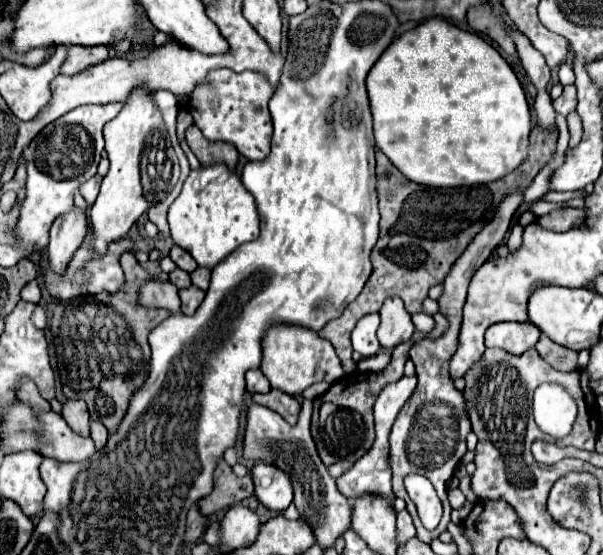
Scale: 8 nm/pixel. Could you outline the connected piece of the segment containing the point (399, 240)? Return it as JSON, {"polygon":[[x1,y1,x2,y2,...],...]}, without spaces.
{"polygon":[[538,126,532,130,532,144,528,158,510,174,496,182,470,188,426,188,406,180,398,172,378,172,378,206,380,206,380,238,372,250,374,272,368,278,360,296,348,304,344,314,330,320,320,332,320,338,332,342,346,374,356,370,352,360,350,332,356,322,372,312,378,312,386,298,400,296,410,314,422,310,422,300,428,296,428,288,442,284,450,266,466,250,470,240,492,220,498,204,508,192,516,188,528,188,538,170,552,158,556,150,558,132,544,132]]}

